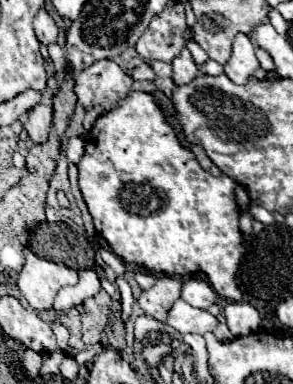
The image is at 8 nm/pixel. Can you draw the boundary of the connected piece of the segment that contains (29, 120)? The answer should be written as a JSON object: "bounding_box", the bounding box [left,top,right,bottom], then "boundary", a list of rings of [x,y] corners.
{"bounding_box":[22,101,52,143],"boundary":[[[48,101],[38,103],[32,111],[28,111],[24,115],[22,123],[24,123],[28,137],[34,143],[46,143],[48,131],[50,131],[50,125],[52,125],[52,105]]]}

